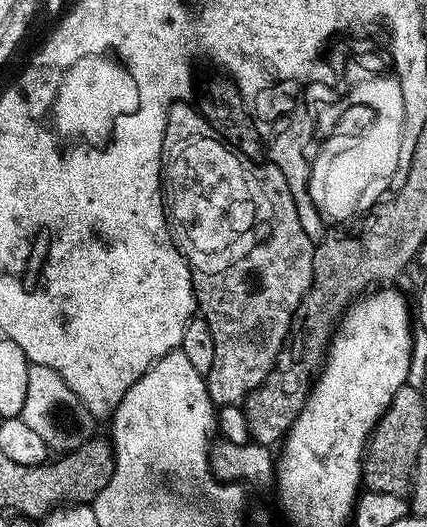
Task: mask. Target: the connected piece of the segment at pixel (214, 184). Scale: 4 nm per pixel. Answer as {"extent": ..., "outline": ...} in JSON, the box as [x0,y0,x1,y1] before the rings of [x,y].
{"extent":[162,100,314,408],"outline":[[[188,100],[175,102],[168,109],[168,123],[164,133],[164,149],[167,151],[167,162],[162,172],[164,205],[168,215],[168,229],[172,232],[172,240],[179,248],[181,256],[188,261],[188,267],[192,269],[192,286],[196,290],[199,317],[204,318],[206,324],[210,324],[210,332],[214,336],[214,365],[206,375],[210,400],[212,405],[217,408],[223,408],[223,406],[239,407],[245,398],[249,398],[264,383],[266,376],[272,371],[278,360],[278,352],[284,346],[284,341],[288,339],[292,314],[298,308],[302,296],[306,296],[306,292],[312,283],[314,244],[310,240],[310,236],[306,236],[306,231],[302,229],[302,224],[298,220],[298,208],[294,208],[294,196],[290,196],[290,184],[286,184],[286,176],[282,176],[282,172],[278,167],[271,164],[260,164],[264,166],[258,167],[252,174],[251,168],[248,167],[251,165],[245,159],[233,156],[231,153],[229,153],[230,155],[220,155],[222,142],[216,130],[210,128],[210,124],[200,114],[199,109],[193,103],[191,106],[190,103],[191,101]]]}

